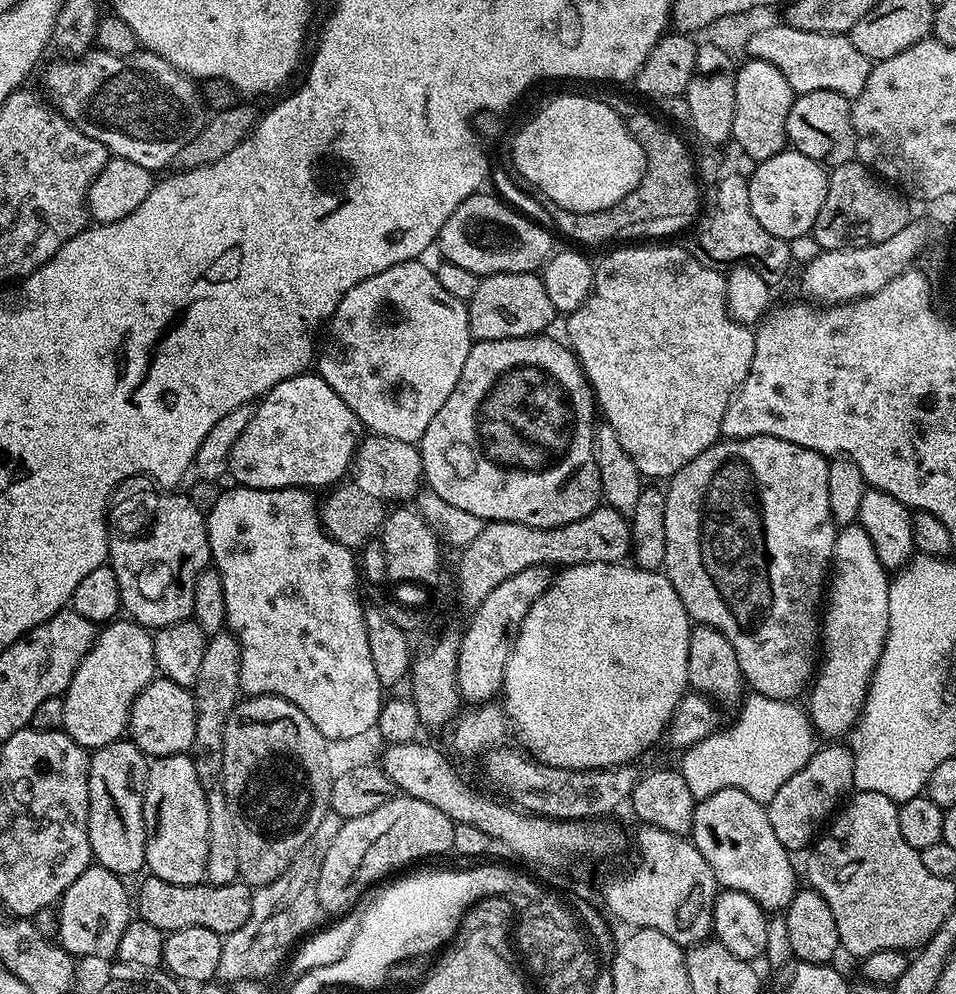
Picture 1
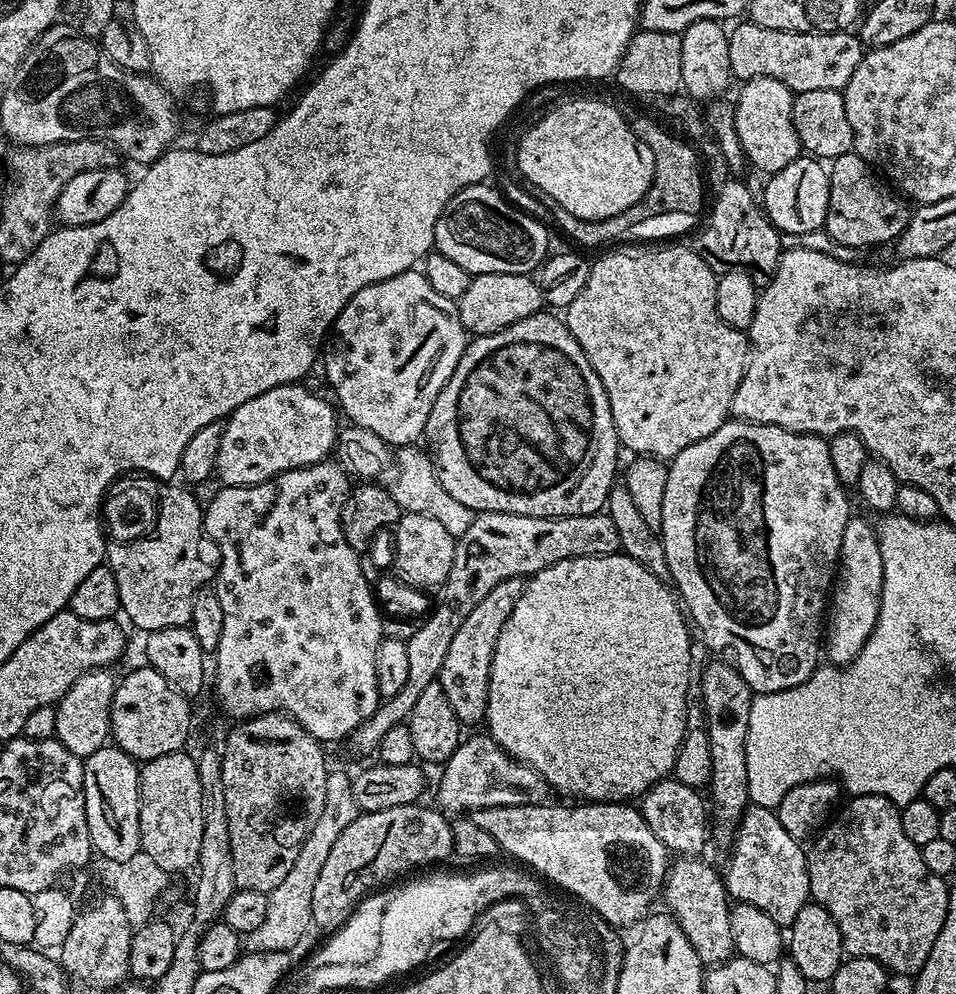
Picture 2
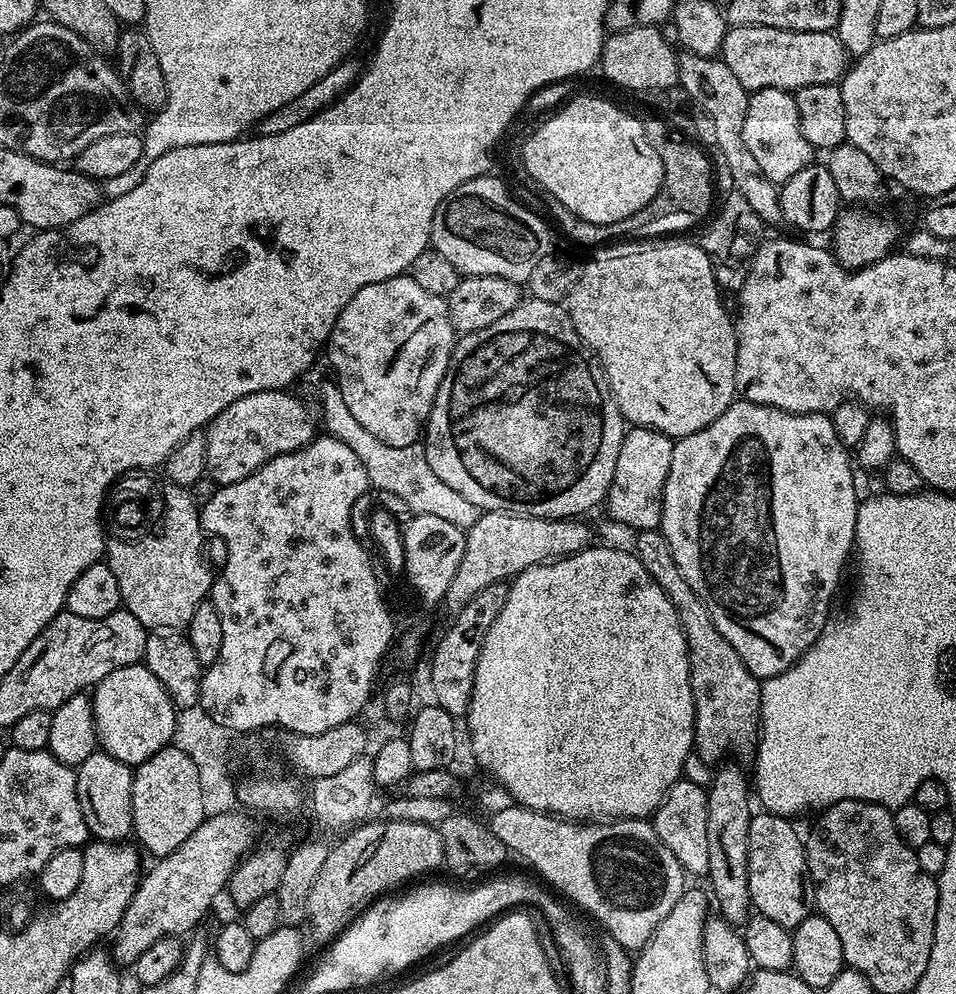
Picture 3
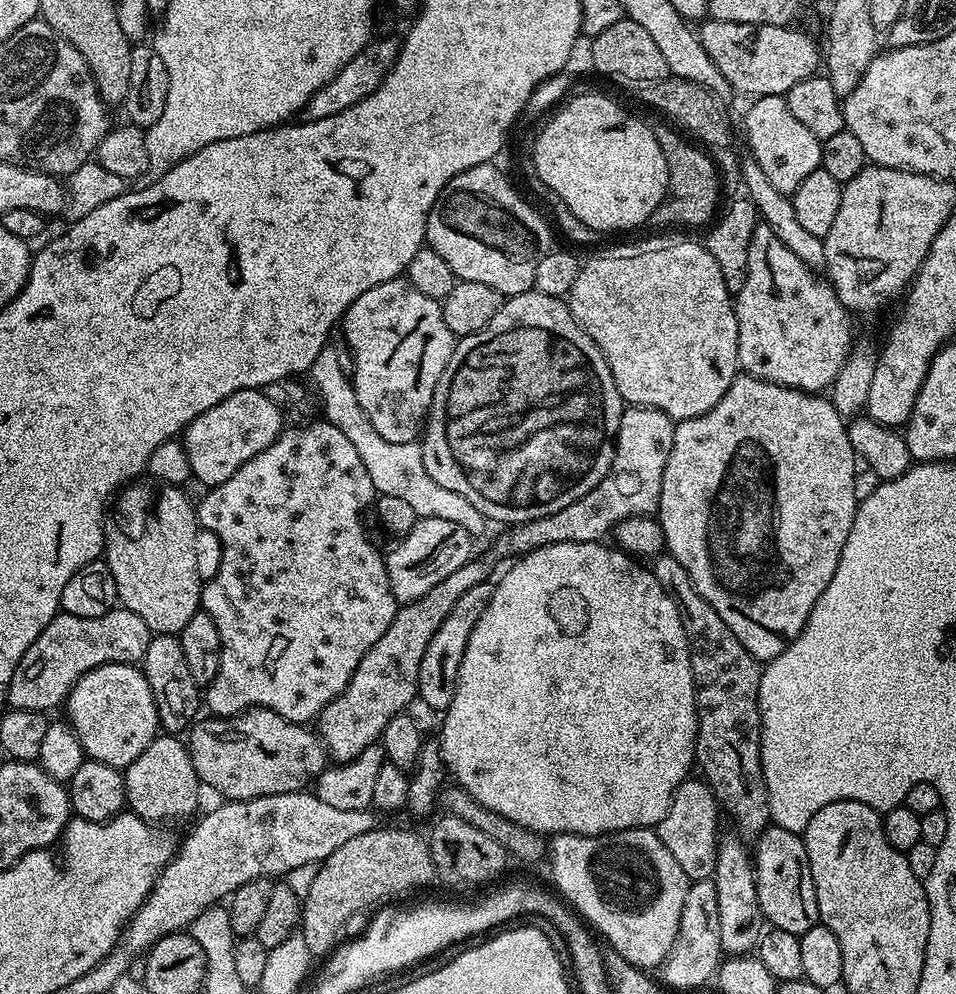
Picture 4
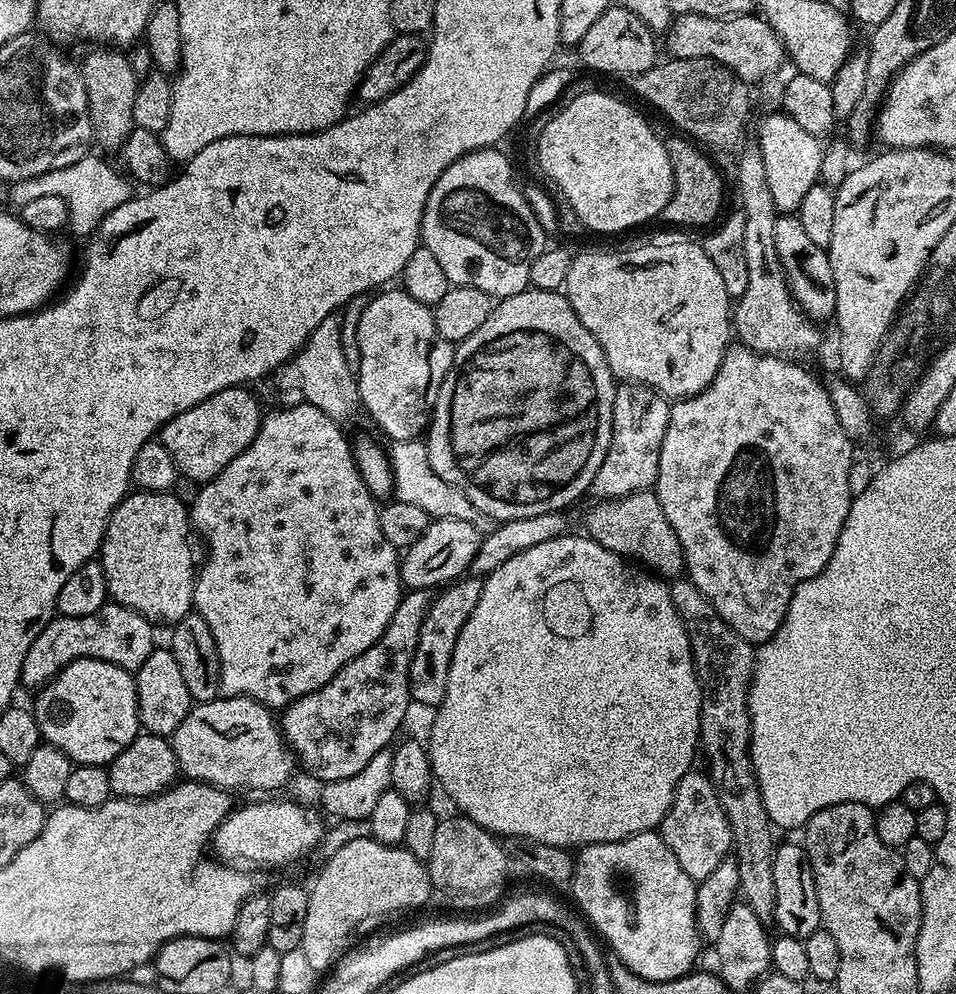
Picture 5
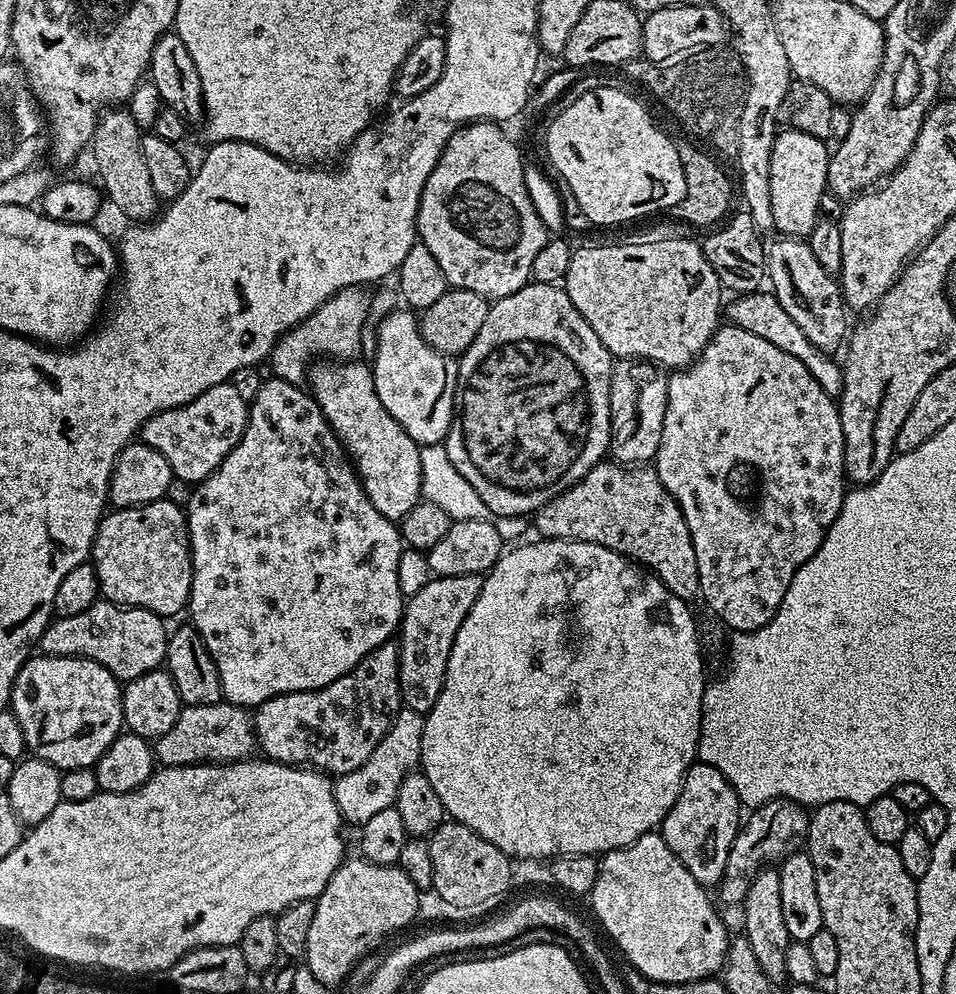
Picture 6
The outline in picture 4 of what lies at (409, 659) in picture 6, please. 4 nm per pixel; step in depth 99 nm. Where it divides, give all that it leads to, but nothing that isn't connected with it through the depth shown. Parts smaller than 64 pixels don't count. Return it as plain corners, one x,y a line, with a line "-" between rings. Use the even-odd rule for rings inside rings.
485,582
478,586
470,586
462,598
446,614
442,626
438,626
438,634
430,638
430,646
426,646
426,654
422,654
422,666
418,666
418,682
416,690
419,703
424,703
426,707
433,708
437,714
448,711
450,702
454,702
454,690
458,682
458,666
462,666
462,654
466,654
466,642
470,642
470,633
474,631
474,626
478,626
478,618
482,618
482,610
492,597
493,585

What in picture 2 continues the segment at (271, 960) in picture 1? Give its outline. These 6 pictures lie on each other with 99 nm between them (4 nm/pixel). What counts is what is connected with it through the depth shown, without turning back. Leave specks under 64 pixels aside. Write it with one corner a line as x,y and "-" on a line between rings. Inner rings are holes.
329,771
326,778
326,802
322,802
322,814
318,814
318,822
314,822
314,830
302,842
302,850
298,850
298,858
294,858
294,866
290,866
290,874
282,878
282,882
273,892
268,893
266,918
258,930
247,933
246,948
248,952
288,952
313,927
310,902
314,894
314,882
318,882
318,873
326,863
330,854
330,846
338,842
338,834
350,826
358,815
352,789
352,776
349,773

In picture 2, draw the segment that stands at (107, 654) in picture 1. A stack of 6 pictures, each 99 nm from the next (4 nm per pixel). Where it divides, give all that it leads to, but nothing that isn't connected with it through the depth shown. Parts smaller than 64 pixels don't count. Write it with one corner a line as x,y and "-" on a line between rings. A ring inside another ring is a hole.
95,668
92,672
82,674
70,690
55,705
56,735
55,739
70,750
70,754
78,757
94,754
94,750
105,747
109,743
112,730
112,699
116,689
117,677
111,676
108,668

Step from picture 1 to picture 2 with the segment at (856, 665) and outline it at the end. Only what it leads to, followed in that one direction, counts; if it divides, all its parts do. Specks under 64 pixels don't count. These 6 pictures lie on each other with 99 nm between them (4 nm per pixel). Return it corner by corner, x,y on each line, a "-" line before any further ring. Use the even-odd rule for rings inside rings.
853,515
842,530
840,563
830,589
830,611
826,616
826,656
843,666
866,646
868,635
878,622
882,594
882,552
875,527

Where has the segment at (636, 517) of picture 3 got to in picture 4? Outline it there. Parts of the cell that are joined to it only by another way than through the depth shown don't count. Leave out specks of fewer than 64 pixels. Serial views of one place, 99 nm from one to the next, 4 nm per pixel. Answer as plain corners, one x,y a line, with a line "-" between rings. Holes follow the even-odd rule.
625,407
616,431
616,449
612,455
610,470
578,502
550,514
546,518
531,520
504,530
496,540
492,552
496,556
519,558
547,544
558,542
600,542
623,520
635,516
652,516
660,507
662,474
666,470
666,458
674,446
676,424
662,410

